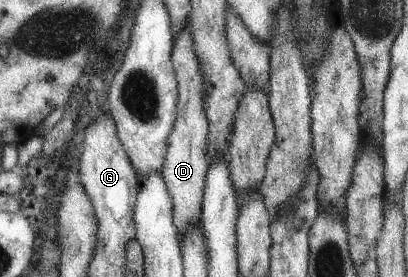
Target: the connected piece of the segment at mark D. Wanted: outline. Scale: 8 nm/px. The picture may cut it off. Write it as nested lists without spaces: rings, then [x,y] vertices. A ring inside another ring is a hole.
[[[183,28],[174,38],[172,51],[170,52],[172,69],[177,81],[178,99],[176,102],[176,117],[166,138],[167,150],[160,170],[161,178],[165,183],[173,205],[172,221],[173,226],[176,226],[180,240],[181,234],[199,220],[204,176],[209,165],[206,155],[208,124],[202,109],[202,98],[204,96],[202,82],[204,79],[192,44],[193,39],[190,31]]]

